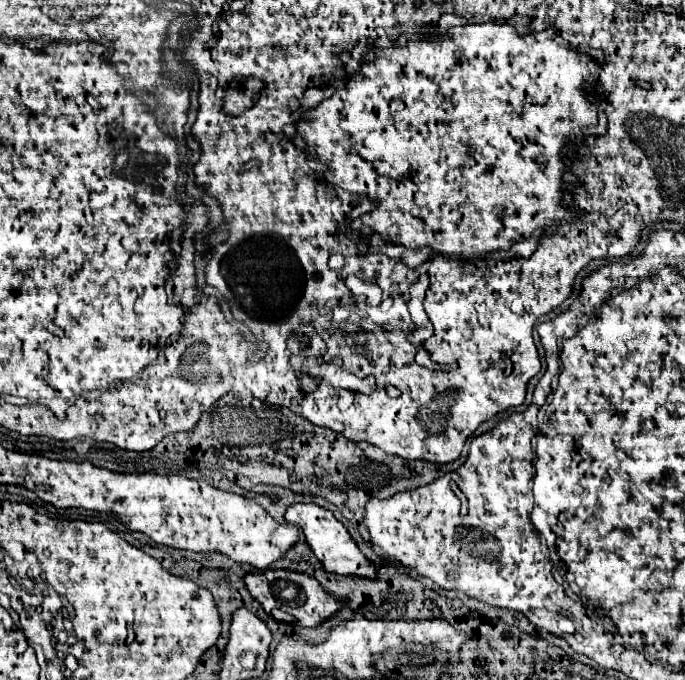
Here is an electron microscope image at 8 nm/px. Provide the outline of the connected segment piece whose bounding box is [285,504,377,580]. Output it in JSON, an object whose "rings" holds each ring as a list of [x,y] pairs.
{"rings":[[[293,504],[287,508],[285,520],[303,530],[307,544],[311,546],[315,556],[325,564],[327,572],[343,574],[343,576],[359,576],[359,578],[367,578],[367,580],[377,578],[375,564],[361,554],[359,546],[355,544],[355,540],[347,532],[347,528],[333,516],[333,512],[329,512],[317,504]]]}

